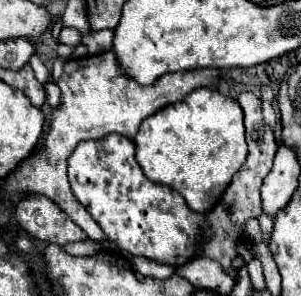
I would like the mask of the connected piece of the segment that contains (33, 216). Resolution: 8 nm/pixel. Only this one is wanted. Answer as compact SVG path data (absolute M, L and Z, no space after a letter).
M30 195L16 205L18 223L36 239L66 245L84 241L86 233L48 197Z

